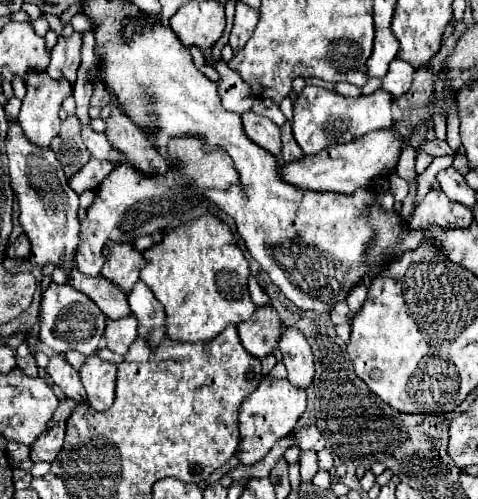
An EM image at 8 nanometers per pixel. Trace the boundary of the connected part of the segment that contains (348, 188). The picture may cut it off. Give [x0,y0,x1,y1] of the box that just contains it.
[280,108,432,194]

